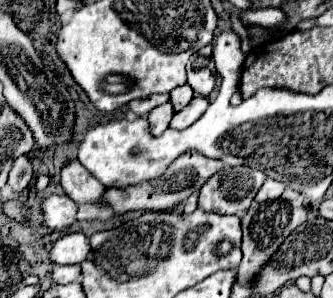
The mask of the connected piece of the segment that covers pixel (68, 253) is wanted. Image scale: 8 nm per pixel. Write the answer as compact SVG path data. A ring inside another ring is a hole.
M81 232L59 238L51 248L51 260L55 264L81 264L91 252L89 238Z

